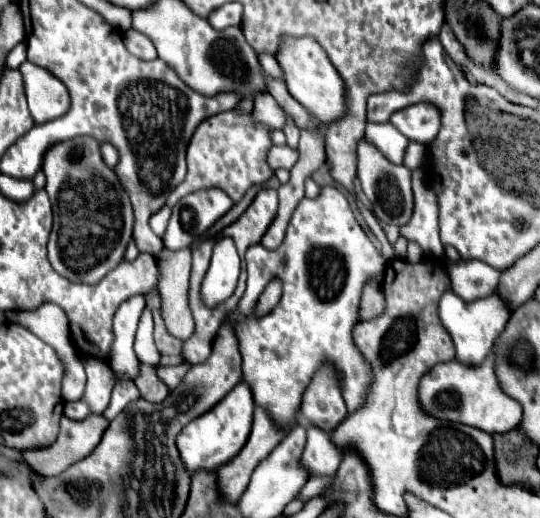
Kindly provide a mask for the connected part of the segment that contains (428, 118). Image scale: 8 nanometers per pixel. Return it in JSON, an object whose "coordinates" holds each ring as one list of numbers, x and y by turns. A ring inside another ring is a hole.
{"coordinates":[[416,103,414,107,396,111,390,117,390,123,410,141,426,145,436,139,440,131,440,119,442,115,438,115,438,107,430,107,430,103]]}

